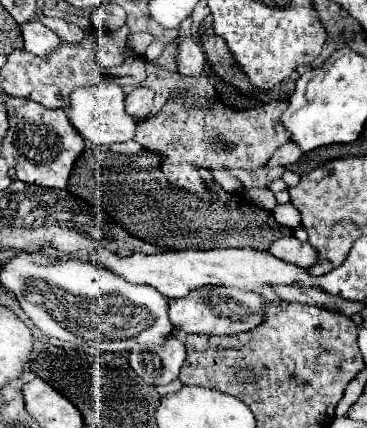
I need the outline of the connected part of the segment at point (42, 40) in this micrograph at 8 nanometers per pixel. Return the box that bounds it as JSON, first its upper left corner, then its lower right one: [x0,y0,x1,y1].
[20,21,60,55]

